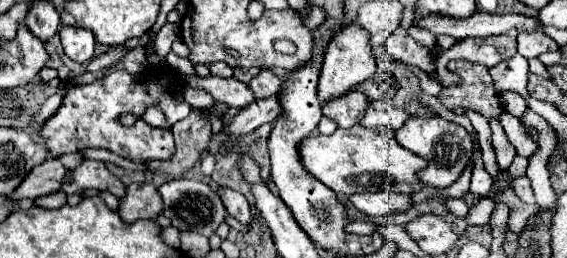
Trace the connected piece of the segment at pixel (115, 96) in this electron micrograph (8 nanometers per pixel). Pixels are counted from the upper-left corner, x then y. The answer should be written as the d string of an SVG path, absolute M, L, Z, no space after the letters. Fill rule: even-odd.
M153 67L145 69L141 75L129 75L127 71L111 71L107 77L103 77L97 83L91 85L77 85L67 91L61 107L53 117L45 121L41 127L41 137L47 141L49 155L57 157L63 153L75 153L87 147L101 147L107 151L113 151L121 155L123 159L143 163L147 159L171 159L175 153L173 135L167 129L151 127L143 121L143 113L153 101L145 93L145 85L149 79L157 79L163 83L163 87L177 85L177 79L173 79L173 71L169 67ZM121 115L135 115L137 121L131 127L125 127L119 119Z

